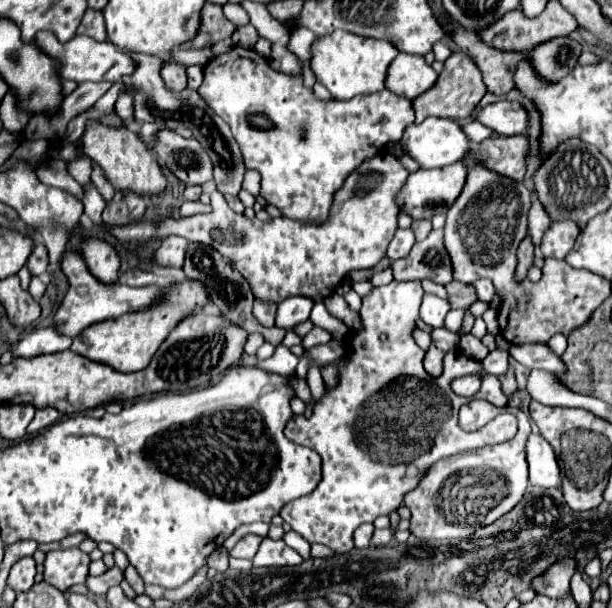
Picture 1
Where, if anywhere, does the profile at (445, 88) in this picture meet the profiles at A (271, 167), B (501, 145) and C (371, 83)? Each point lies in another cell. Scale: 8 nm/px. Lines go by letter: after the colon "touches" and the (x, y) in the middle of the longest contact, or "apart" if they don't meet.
A: touches (413, 111)
B: apart
C: apart

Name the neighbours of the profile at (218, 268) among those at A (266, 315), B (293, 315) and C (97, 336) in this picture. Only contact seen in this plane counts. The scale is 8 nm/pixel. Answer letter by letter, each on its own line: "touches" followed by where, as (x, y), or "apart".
A: touches (257, 319)
B: touches (281, 327)
C: touches (200, 286)

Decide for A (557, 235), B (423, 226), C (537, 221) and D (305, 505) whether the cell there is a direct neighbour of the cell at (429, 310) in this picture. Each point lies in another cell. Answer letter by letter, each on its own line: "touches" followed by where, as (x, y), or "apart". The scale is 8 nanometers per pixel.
A: apart
B: apart
C: apart
D: touches (420, 305)

